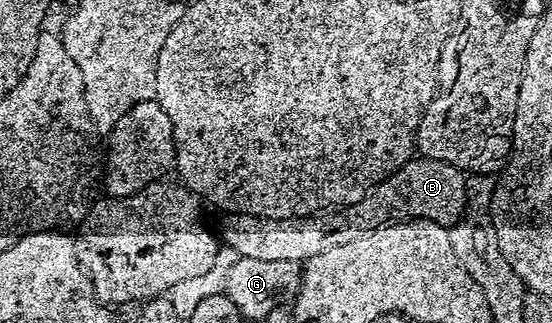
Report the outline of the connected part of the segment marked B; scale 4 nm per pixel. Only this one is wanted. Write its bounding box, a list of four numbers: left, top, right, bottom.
[345,156,468,228]

